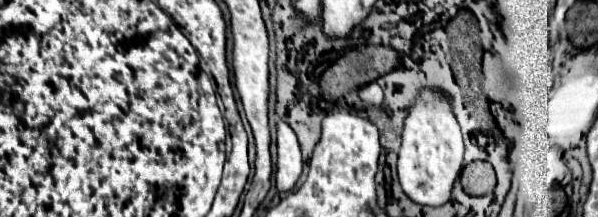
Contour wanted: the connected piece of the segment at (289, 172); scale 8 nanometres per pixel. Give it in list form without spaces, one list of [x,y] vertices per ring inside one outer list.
[[[277,121],[277,189],[291,191],[301,177],[303,159],[297,143],[297,135],[285,121]]]

